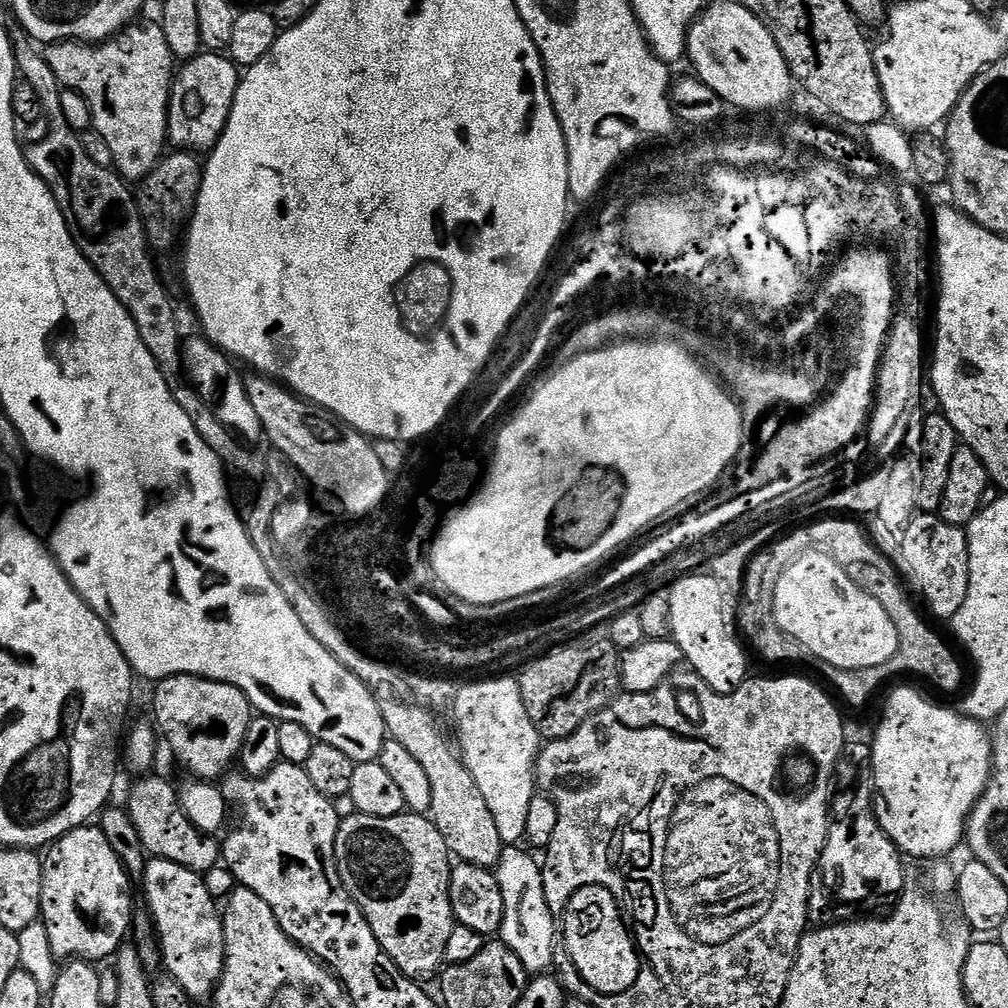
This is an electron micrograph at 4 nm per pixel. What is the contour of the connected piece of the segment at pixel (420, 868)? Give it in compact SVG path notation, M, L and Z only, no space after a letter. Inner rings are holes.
M407 810L394 818L374 818L370 814L355 812L341 819L334 842L334 858L342 886L362 910L378 946L402 970L406 978L425 982L437 975L445 963L446 942L450 930L456 927L456 918L450 906L450 874L454 863L446 846L446 838L438 834L438 826L427 815Z

